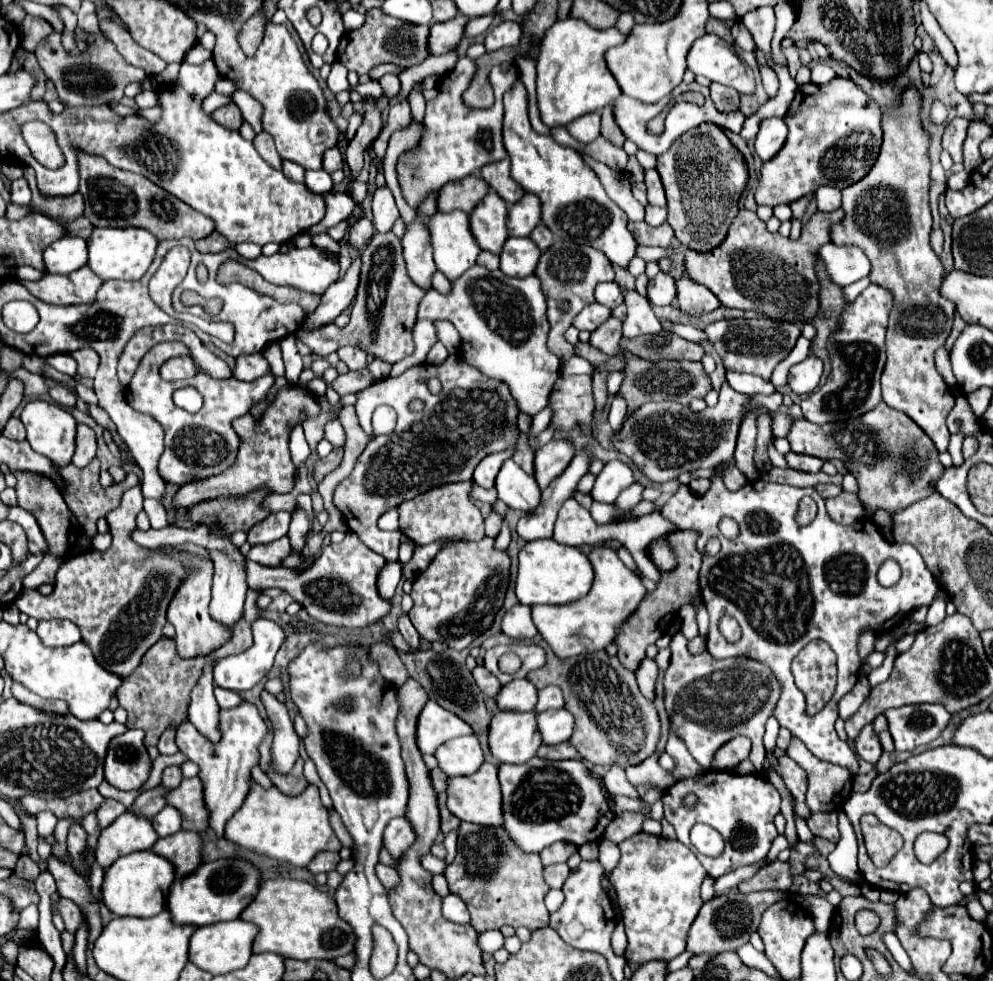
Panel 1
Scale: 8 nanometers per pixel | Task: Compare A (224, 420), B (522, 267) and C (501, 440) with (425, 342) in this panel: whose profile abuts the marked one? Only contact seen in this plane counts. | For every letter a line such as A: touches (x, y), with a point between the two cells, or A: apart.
A: apart
B: apart
C: touches (404, 371)

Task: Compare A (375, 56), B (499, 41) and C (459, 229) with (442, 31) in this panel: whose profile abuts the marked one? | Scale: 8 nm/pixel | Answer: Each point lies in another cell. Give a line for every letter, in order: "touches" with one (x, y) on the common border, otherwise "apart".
A: touches (428, 40)
B: apart
C: apart

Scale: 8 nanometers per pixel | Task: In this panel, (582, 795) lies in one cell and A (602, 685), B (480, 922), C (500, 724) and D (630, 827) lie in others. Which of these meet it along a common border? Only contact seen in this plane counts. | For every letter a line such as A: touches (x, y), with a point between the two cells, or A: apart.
A: touches (586, 761)
B: touches (516, 843)
C: touches (519, 763)
D: touches (607, 826)

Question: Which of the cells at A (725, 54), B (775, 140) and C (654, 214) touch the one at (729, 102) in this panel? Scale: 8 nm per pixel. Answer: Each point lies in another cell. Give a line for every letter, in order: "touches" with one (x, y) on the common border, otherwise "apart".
A: touches (728, 86)
B: apart
C: apart

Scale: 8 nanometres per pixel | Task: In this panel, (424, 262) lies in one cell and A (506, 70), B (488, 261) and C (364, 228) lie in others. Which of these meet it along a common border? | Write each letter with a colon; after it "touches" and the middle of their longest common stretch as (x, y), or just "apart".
A: touches (424, 197)
B: apart
C: apart

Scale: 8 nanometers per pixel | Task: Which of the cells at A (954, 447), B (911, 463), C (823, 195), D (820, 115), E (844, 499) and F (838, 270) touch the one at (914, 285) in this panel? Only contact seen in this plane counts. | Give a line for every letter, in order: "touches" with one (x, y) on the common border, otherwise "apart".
A: touches (948, 442)
B: touches (913, 421)
C: touches (841, 198)
D: touches (877, 156)
E: apart
F: touches (860, 248)

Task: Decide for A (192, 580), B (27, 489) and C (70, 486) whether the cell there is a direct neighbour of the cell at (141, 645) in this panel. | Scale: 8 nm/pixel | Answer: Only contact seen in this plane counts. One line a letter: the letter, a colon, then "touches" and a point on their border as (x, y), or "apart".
A: touches (178, 582)
B: touches (57, 570)
C: touches (121, 498)

